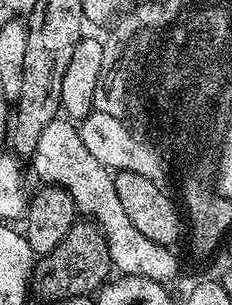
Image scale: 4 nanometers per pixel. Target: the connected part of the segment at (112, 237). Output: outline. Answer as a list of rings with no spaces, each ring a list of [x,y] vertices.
[[[64,117],[48,123],[44,133],[40,133],[40,141],[36,141],[36,149],[29,156],[28,163],[34,166],[36,174],[42,178],[43,184],[59,187],[72,197],[77,214],[97,223],[104,233],[110,262],[115,272],[122,275],[135,275],[151,279],[163,285],[178,275],[178,259],[170,247],[148,241],[132,221],[128,221],[128,213],[120,206],[120,197],[116,197],[116,185],[112,171],[96,161],[81,141],[78,127]]]

